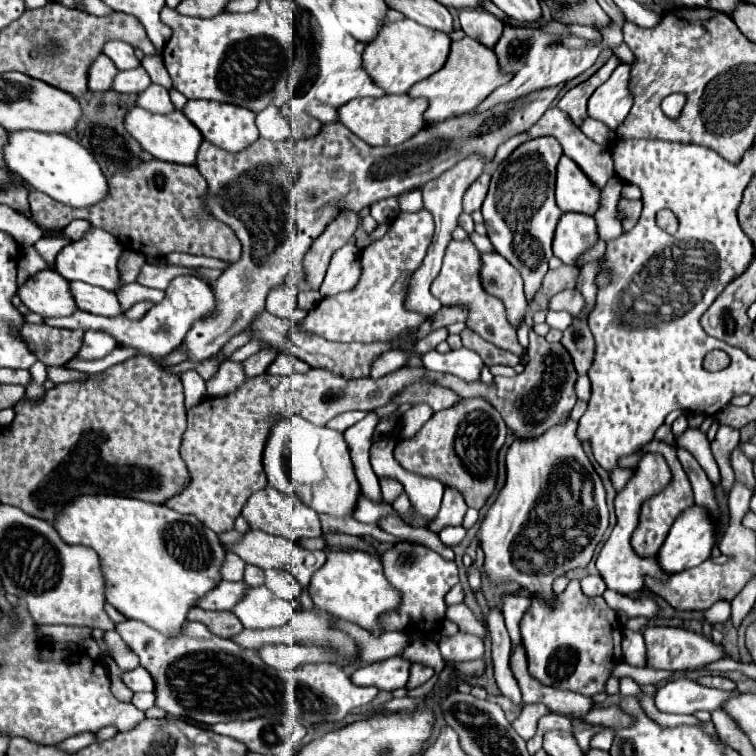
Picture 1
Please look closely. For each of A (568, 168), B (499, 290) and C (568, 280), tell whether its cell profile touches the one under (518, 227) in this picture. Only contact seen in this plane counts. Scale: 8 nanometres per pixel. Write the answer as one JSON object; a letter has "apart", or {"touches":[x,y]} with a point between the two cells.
{"A":{"touches":[554,186]},"B":{"touches":[517,271]},"C":{"touches":[540,287]}}

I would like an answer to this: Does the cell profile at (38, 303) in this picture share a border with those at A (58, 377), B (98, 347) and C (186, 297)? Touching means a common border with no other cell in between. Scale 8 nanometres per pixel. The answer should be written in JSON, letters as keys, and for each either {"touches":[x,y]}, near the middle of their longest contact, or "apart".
{"A":"apart","B":"apart","C":{"touches":[60,316]}}

